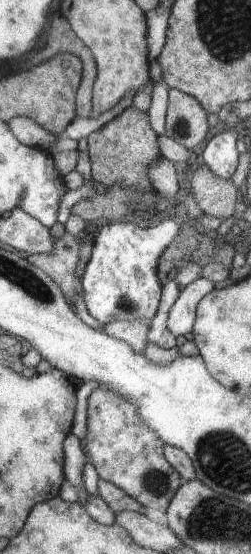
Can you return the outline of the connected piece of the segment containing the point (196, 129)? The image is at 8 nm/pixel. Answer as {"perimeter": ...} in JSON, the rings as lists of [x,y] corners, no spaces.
{"perimeter":[[[170,89],[165,135],[189,152],[196,151],[208,133],[208,115],[194,96]]]}

